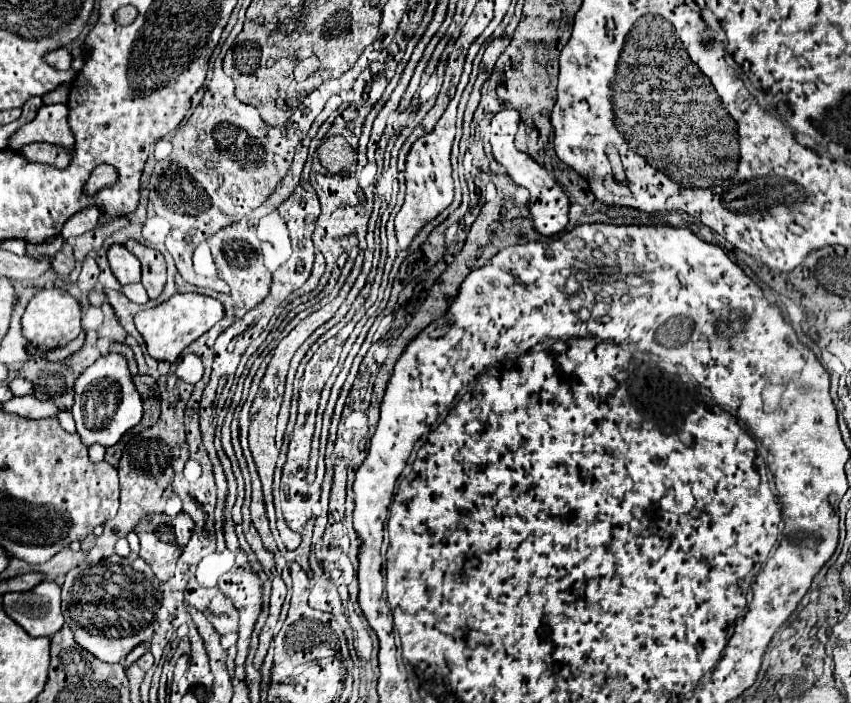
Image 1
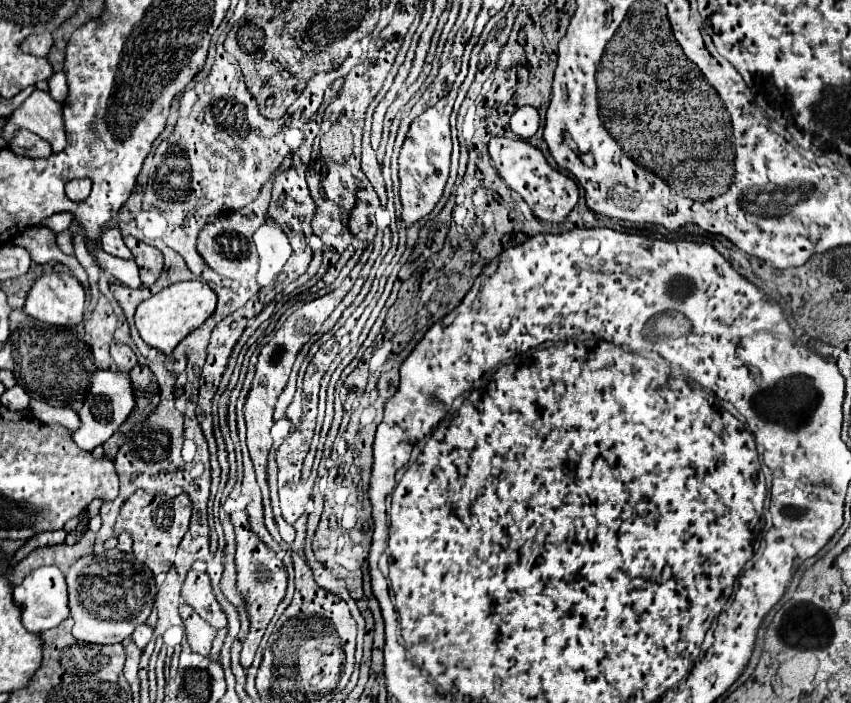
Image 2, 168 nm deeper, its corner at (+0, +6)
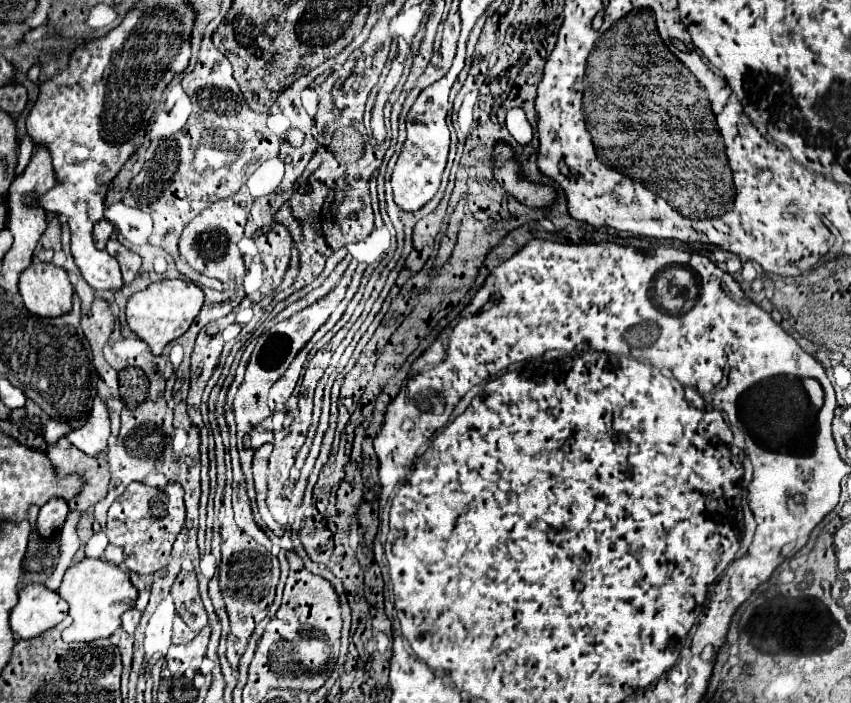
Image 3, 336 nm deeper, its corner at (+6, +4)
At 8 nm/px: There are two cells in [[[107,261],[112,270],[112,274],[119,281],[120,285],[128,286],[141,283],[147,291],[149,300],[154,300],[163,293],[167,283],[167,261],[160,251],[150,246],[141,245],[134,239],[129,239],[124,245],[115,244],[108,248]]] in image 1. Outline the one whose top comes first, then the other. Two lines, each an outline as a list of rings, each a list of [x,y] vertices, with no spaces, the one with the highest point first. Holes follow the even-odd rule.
[[[134,239],[126,241],[124,247],[141,264],[141,284],[146,289],[149,300],[158,298],[167,283],[167,261],[164,255],[146,244],[141,245]]]
[[[115,244],[108,248],[107,261],[120,285],[141,283],[141,264],[124,245]]]

